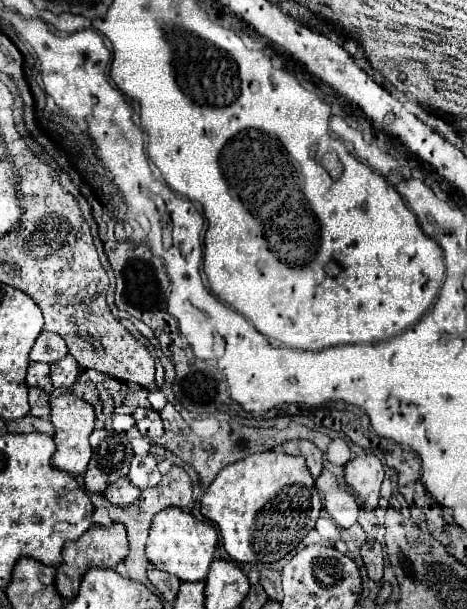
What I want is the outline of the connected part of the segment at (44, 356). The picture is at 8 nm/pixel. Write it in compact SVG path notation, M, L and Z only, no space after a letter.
M41 331L41 335L37 337L37 341L35 341L33 349L31 349L31 361L55 363L65 355L67 355L65 341L59 335L47 333L47 331Z

